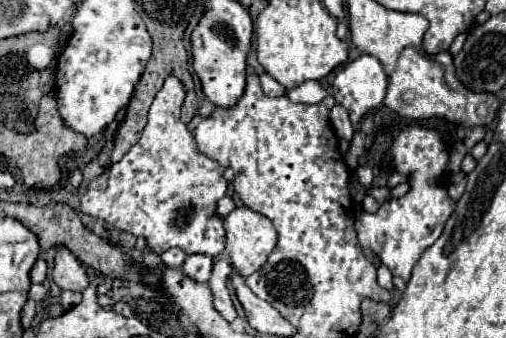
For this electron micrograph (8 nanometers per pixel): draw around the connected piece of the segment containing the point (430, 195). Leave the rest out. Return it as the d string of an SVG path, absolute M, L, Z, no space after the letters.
M404 127L394 129L392 133L394 143L388 153L394 157L396 171L408 175L410 191L400 199L384 203L374 215L360 213L360 219L356 219L356 231L362 247L370 247L392 275L408 281L418 257L440 237L456 203L448 197L444 187L436 185L446 175L448 163L448 147L442 143L440 135L424 127Z

